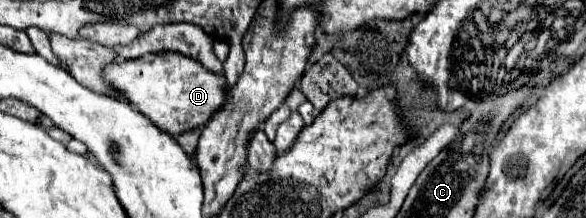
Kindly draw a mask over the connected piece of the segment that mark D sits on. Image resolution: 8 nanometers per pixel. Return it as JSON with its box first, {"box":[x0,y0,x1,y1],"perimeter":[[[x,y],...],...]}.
{"box":[104,51,230,137],"perimeter":[[[172,51],[110,63],[104,69],[104,79],[120,89],[140,113],[144,113],[154,125],[168,131],[172,137],[204,127],[212,119],[212,113],[224,105],[230,89],[224,75],[212,73],[204,69],[200,61]]]}

